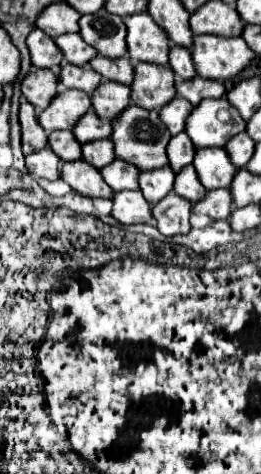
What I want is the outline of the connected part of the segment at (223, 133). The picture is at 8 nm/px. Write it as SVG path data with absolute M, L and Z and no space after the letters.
M226 97L202 99L202 103L198 103L186 119L186 135L192 139L194 147L224 147L226 141L240 131L244 131L244 119Z

